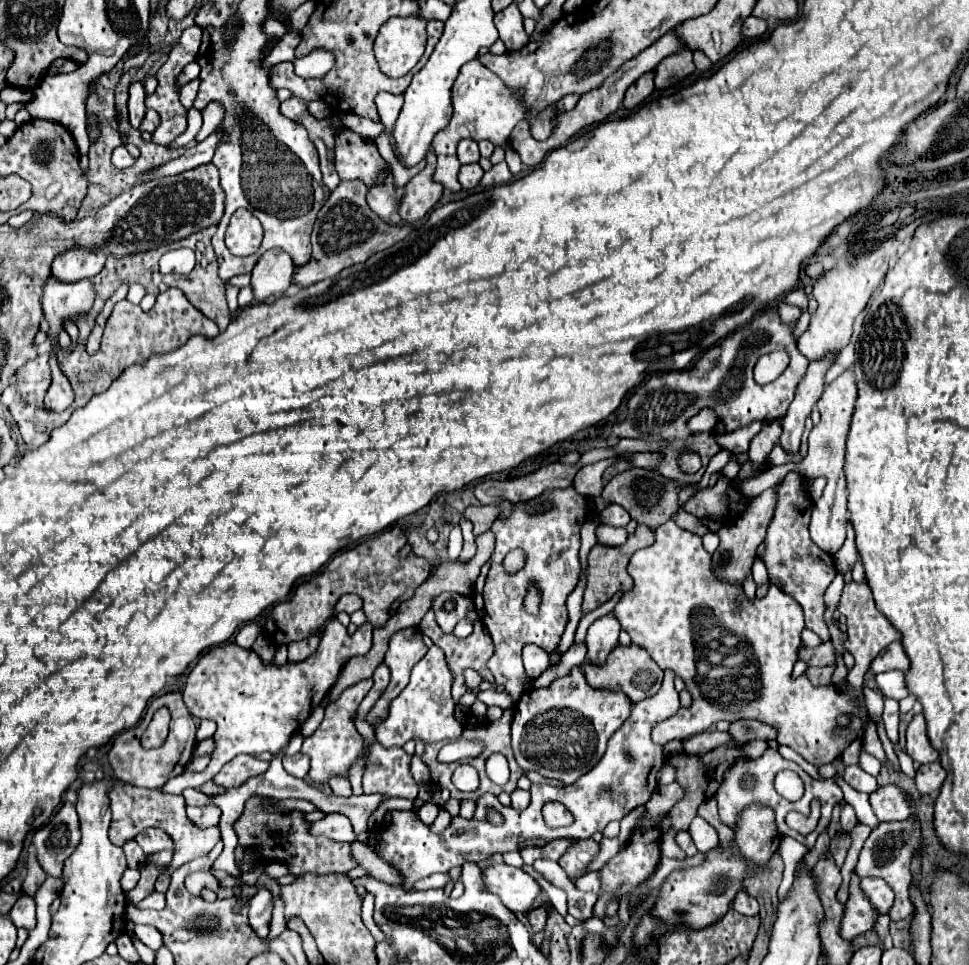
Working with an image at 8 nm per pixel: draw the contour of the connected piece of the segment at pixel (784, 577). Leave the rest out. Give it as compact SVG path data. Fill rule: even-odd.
M790 471L776 487L776 509L774 517L768 525L766 539L758 547L758 557L768 567L770 581L792 595L804 609L806 627L812 629L822 641L830 641L828 623L824 621L824 591L836 577L834 557L816 547L808 535L808 523L810 523L810 511L812 511L812 497L806 489L804 475Z

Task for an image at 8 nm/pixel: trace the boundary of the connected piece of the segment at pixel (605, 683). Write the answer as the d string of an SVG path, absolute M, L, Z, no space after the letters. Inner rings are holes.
M618 645L612 655L608 657L608 663L604 663L604 667L596 667L594 663L586 661L584 665L586 669L586 681L594 687L594 689L604 689L604 691L622 691L630 697L632 703L638 703L642 699L648 699L652 695L656 695L656 691L660 689L662 685L662 669L652 663L650 655L646 651L642 651L640 647L636 645L628 645L628 647L622 647ZM642 683L650 683L650 685L642 685Z

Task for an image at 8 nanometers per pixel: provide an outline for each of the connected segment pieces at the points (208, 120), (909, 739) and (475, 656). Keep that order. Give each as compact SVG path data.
M208 103L208 107L204 107L202 111L202 129L196 135L196 141L204 141L224 119L224 107L220 107L220 103Z
M914 715L906 729L906 753L918 763L934 763L938 759L938 751L932 749L926 737L926 721L922 715Z
M430 609L420 621L420 631L426 633L434 641L434 645L438 645L444 651L448 665L456 675L456 681L458 681L458 675L462 675L462 669L468 669L468 667L476 669L482 679L492 681L492 675L486 669L486 663L492 657L494 649L492 649L492 639L484 629L484 623L480 623L480 619L474 621L472 635L468 635L466 639L458 639L450 633L442 633L442 629L434 619L434 611Z

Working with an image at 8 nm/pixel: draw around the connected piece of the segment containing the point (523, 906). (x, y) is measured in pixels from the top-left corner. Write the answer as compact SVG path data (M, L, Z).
M510 865L488 867L484 871L484 883L514 913L528 913L532 901L542 893L542 887L532 875Z

